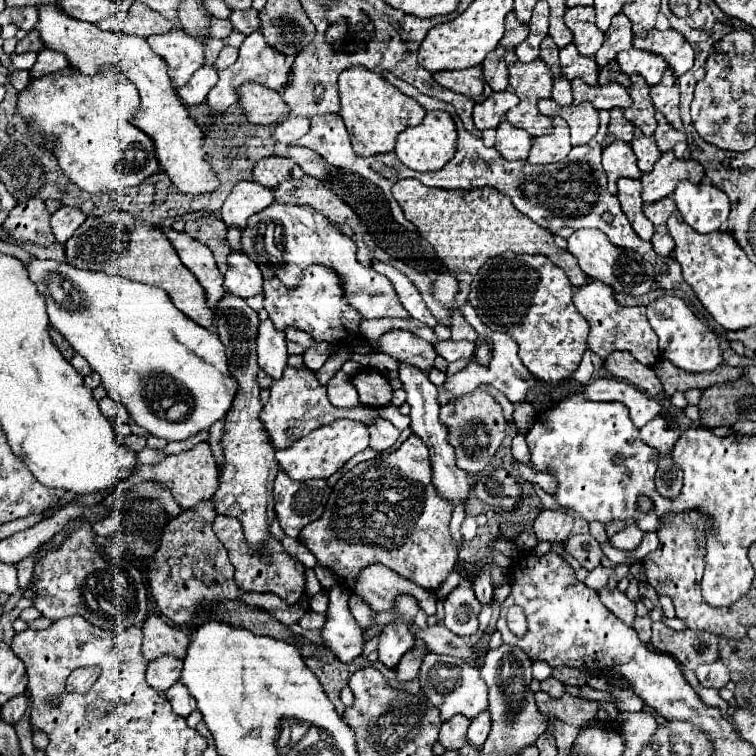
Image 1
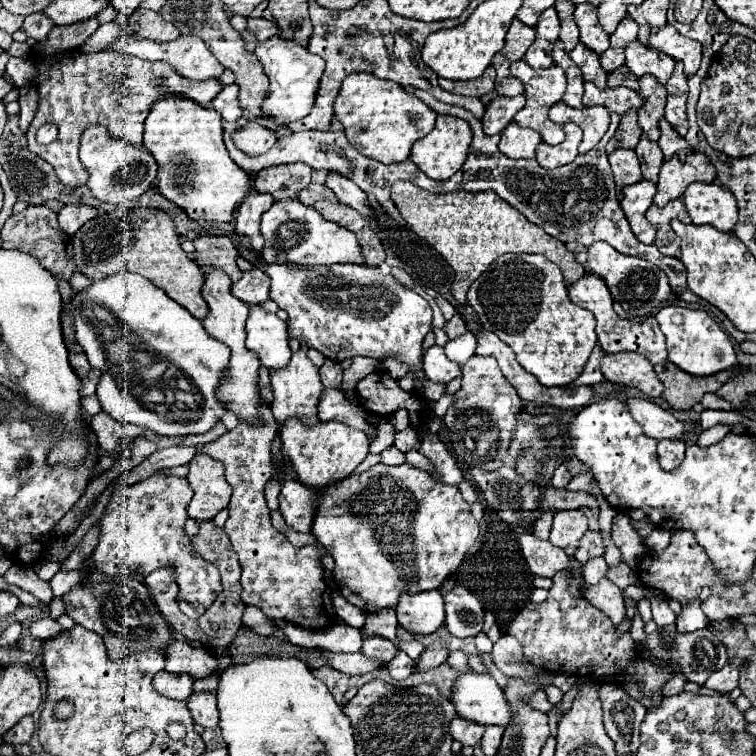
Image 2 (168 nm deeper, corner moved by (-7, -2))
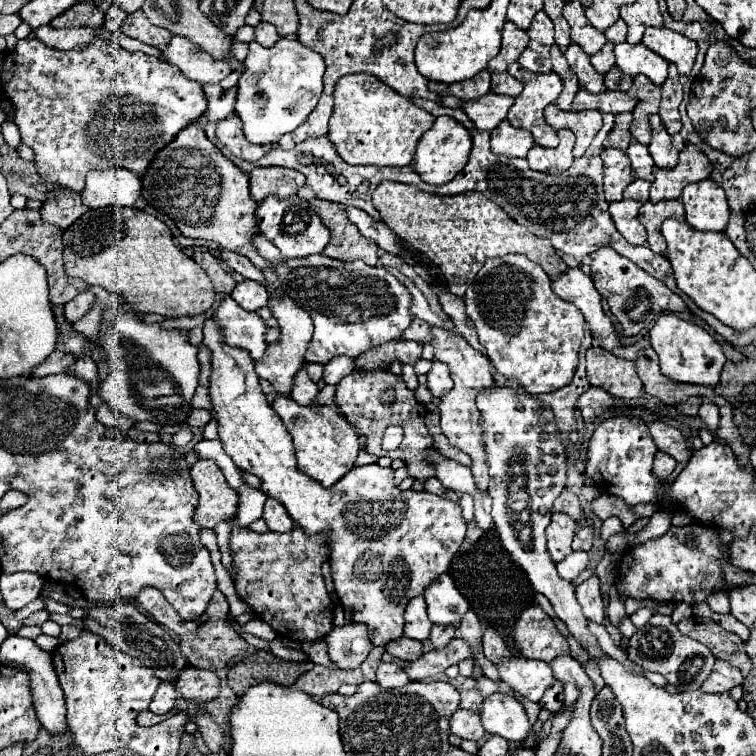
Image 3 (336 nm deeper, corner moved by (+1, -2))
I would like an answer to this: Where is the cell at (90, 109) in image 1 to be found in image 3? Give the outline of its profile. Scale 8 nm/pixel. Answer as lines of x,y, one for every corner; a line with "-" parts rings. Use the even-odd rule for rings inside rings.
93,170
81,192
83,204
89,208
103,206
135,206
141,196
141,178
123,170

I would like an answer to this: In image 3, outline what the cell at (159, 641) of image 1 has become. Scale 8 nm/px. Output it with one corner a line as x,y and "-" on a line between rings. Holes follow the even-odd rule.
185,668
181,676
177,678
177,688
179,688
179,698
187,702
195,702
199,706
219,698
219,688
221,682
215,672
209,670
199,670
199,668

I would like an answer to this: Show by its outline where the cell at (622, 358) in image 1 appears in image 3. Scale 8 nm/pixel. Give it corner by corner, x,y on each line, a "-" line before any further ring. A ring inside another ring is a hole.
601,346
587,350
587,380
591,386
599,386
617,398
631,400
643,394
635,364
613,356

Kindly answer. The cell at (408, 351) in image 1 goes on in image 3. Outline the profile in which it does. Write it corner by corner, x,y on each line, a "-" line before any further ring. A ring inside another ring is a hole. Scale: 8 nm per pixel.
433,360
433,368
427,374
427,378
429,378
427,386
429,386
429,390
431,390
431,394
435,398
443,398
453,388
453,380
449,376
449,368
445,368
445,364
441,364
439,360

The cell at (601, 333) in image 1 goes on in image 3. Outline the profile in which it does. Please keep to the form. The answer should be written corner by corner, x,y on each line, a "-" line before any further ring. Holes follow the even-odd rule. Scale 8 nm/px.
569,268
553,282
553,292
567,302
573,302
585,316
587,324
591,326
591,332
601,338
601,346
605,346
609,352
613,352
619,358
635,360
637,352
641,348
649,346
649,340
643,338
637,344
623,346
613,324
601,310
601,296
597,288
593,286
593,280
581,270
581,268

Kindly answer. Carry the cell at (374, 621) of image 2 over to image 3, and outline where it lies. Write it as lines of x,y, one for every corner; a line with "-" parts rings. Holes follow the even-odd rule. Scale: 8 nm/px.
347,624
343,628
335,626
329,636
325,636
329,660
339,670
355,670
367,658
373,644
369,644
367,628
363,624

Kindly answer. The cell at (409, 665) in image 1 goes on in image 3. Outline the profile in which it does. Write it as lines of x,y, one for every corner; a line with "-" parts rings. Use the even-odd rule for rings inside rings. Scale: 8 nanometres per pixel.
433,626
431,630
431,642
433,642
433,648
445,648
445,644
449,644
449,640
453,640
455,636
455,626

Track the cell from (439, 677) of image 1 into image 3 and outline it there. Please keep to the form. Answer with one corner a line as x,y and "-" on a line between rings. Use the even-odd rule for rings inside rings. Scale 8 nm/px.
491,694
483,702
481,720
487,732
497,734
509,742
521,744
533,732
525,708
519,700
507,694

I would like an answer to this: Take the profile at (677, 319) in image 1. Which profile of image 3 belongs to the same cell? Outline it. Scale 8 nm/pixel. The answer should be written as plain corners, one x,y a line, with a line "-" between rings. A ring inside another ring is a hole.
661,314
655,326
649,330
649,340
659,356
661,374
685,384
699,384
715,388
719,382
721,368
725,364
725,354
711,334
693,322
685,322
675,314

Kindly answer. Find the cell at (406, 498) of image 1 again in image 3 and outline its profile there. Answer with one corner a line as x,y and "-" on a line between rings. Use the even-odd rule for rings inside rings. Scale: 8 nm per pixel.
213,318
205,320
205,340
203,344
211,350
211,386
209,394
215,408
215,418
219,420
219,438
223,442
225,452
233,458
235,466
243,472
251,472
261,480
261,490
269,496
279,500
293,522
301,526
307,534
327,534
331,544
331,572
335,582
335,592
339,600
353,610
353,620
361,622
369,628
369,638
373,646
387,646
389,642
403,636
403,612
411,598
421,596
425,588
447,572
453,556
457,554
467,522
463,520
459,504
435,496
431,492
415,492
415,490
401,490
393,484
393,470
381,468
377,464
359,466
347,472
339,482
333,486
323,488
315,480
309,480
301,474
295,466
295,452
291,444
291,436
287,428
277,420
277,414
267,404
267,398
259,386
259,378
253,372
253,360
249,360
247,352
239,348
229,348
221,340
221,332

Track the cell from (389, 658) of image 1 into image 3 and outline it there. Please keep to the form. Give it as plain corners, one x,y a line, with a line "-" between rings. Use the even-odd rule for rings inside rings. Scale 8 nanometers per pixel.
381,662
381,664
377,666
375,676
377,676
375,682
377,682
381,688
385,688
385,690
401,688
401,686
405,686
407,682
411,682
409,676
407,676
407,672
405,672
399,664
395,664
395,662

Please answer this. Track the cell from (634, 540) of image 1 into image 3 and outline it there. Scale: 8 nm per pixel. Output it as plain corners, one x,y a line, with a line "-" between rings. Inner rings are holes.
607,518
607,520
603,522
603,526
601,526
601,538
607,542
611,534
621,532
621,530
623,530
623,524
621,524
619,518

